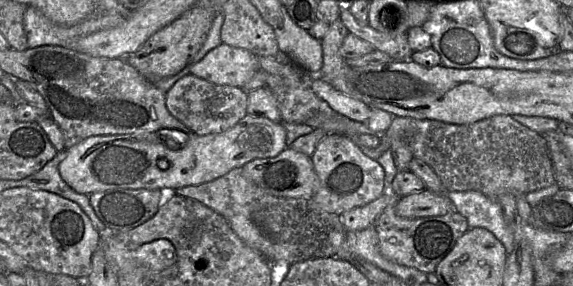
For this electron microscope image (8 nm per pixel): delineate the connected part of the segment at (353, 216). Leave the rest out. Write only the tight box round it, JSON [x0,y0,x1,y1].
[340,188,396,231]

